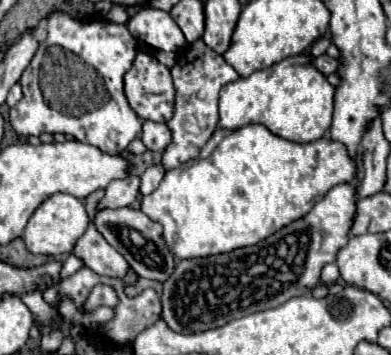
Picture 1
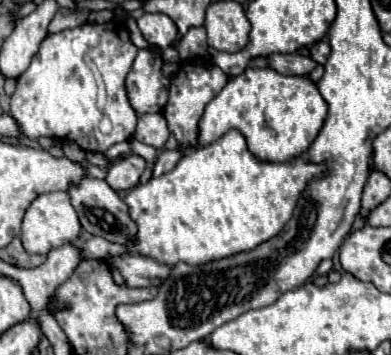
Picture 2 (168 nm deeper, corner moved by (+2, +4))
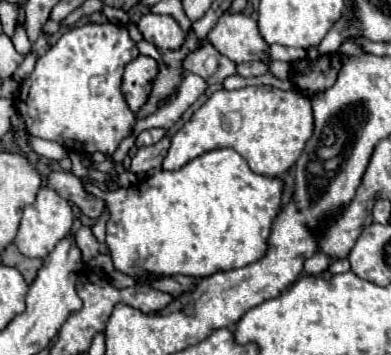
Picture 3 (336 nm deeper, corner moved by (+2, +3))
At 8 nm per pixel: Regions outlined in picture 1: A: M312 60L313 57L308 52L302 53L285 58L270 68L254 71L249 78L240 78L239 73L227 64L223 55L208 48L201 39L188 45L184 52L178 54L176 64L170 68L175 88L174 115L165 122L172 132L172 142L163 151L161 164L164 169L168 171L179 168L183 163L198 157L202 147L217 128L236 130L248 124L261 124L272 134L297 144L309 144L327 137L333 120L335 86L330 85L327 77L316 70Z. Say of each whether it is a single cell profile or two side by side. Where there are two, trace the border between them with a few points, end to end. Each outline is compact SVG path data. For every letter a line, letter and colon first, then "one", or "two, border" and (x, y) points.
A: two, border (240, 78), (229, 81), (218, 92), (217, 127)

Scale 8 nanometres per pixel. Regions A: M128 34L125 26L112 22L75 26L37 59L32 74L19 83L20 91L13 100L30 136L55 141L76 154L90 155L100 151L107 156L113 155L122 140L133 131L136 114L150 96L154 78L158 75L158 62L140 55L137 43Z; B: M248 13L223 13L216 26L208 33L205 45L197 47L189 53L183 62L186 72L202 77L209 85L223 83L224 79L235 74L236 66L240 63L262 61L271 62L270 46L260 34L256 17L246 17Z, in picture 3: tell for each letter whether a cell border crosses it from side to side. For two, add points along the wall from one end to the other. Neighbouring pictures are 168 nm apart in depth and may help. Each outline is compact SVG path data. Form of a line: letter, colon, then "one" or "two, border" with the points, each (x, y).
A: two, border (139, 54), (123, 68), (120, 84), (123, 99), (135, 114)
B: two, border (207, 40), (221, 54), (237, 63)

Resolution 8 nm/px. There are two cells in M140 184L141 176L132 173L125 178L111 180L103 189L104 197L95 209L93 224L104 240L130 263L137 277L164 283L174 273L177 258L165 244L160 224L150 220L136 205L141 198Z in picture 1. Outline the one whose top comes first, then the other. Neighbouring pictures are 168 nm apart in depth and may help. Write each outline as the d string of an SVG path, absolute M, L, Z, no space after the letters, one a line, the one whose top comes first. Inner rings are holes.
M128 173L125 178L114 179L103 189L104 197L100 199L98 208L123 208L136 206L140 193L141 176Z
M137 205L114 209L96 208L93 224L104 240L130 263L131 270L137 277L164 283L174 273L177 258L164 242L162 227L157 222L150 220Z

